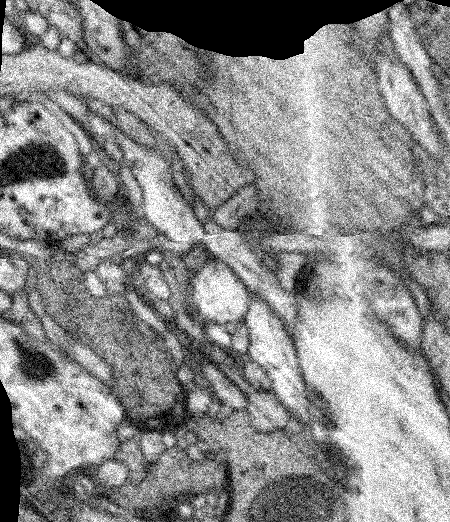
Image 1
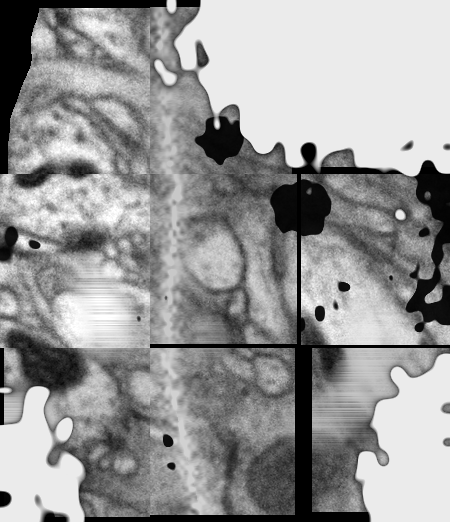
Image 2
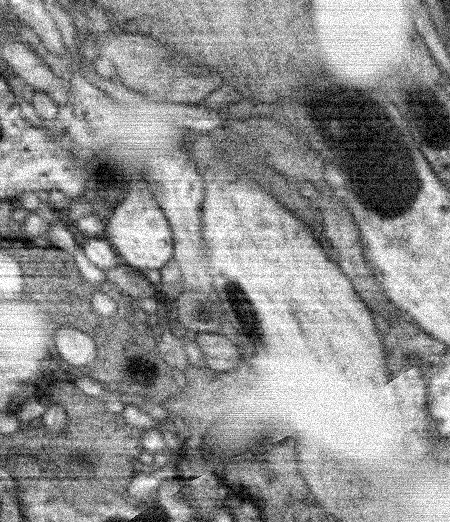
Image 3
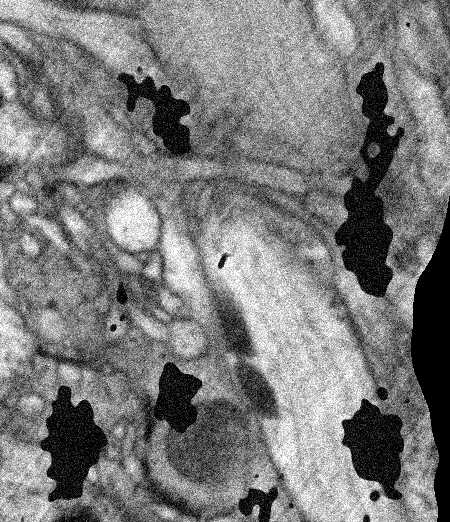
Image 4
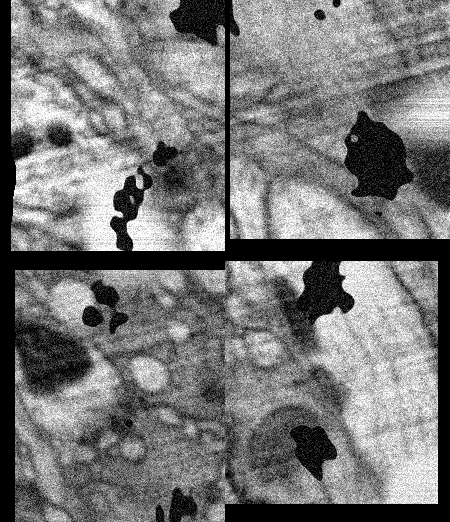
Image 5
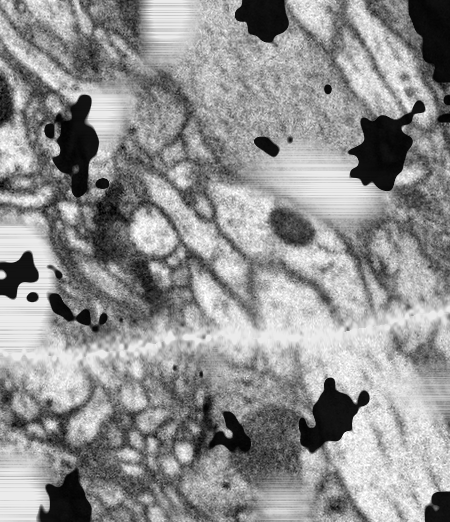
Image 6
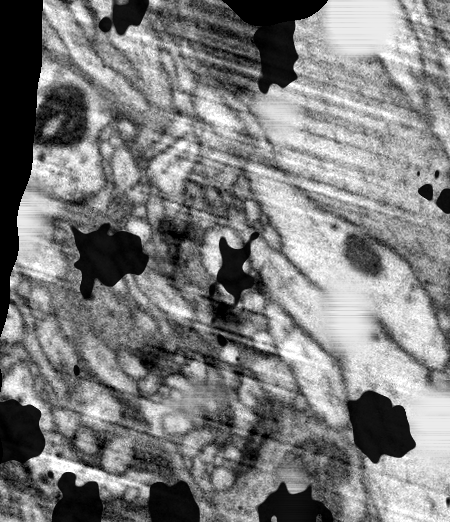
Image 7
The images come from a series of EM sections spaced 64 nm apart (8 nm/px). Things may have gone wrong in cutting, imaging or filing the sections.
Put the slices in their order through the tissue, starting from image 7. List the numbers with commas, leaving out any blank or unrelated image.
7, 6, 1, 4, 2, 5, 3

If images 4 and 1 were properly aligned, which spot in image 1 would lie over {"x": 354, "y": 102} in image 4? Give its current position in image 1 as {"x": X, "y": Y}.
{"x": 415, "y": 159}

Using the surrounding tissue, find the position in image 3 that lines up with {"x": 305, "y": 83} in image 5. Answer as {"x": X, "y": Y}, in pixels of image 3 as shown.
{"x": 243, "y": 89}

